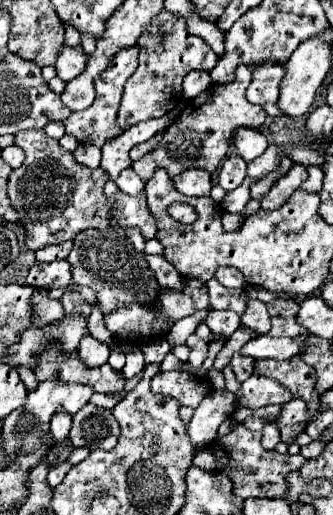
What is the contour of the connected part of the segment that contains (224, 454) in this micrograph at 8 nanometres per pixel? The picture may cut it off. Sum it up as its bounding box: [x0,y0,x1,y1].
[208,426,306,498]

